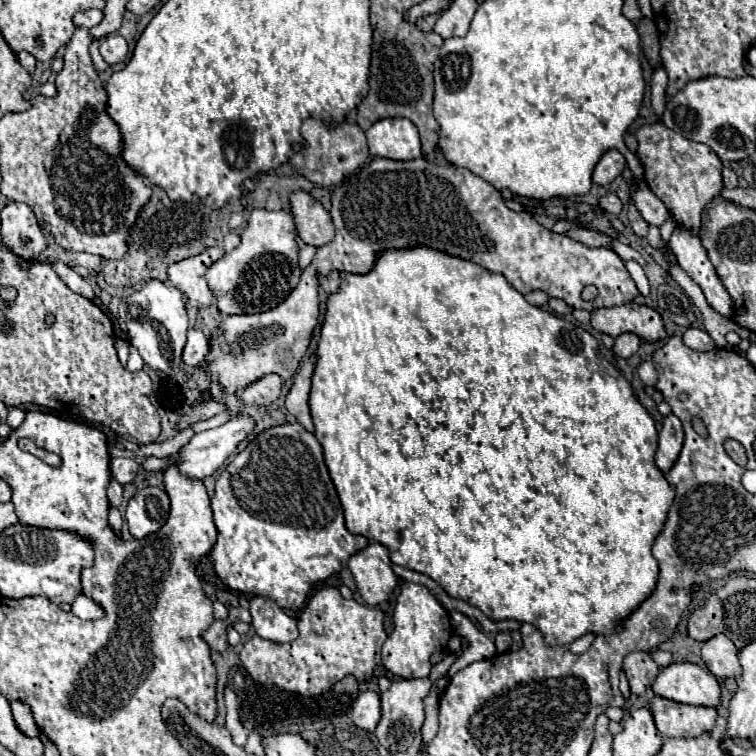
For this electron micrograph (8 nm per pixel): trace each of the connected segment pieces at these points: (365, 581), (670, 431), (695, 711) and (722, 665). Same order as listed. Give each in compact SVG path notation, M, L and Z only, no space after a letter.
M369 542L363 550L349 558L349 570L355 578L357 590L363 600L377 606L389 600L397 588L397 576L391 570L389 550L379 542Z
M669 414L663 418L663 428L659 432L659 448L655 454L655 464L661 468L661 472L669 472L673 466L673 460L677 460L683 444L683 428L681 420L675 414Z
M655 696L651 702L651 712L655 714L655 724L657 730L667 736L667 738L697 738L703 732L711 732L711 728L715 726L717 720L717 710L715 708L705 708L705 706L687 706L687 704L679 704L661 696Z
M717 634L711 640L707 640L701 648L701 658L707 670L721 680L741 676L737 648L725 634Z

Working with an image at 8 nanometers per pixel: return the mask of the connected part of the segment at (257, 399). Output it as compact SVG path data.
M267 374L259 380L255 380L253 384L249 384L243 394L241 400L245 404L257 404L257 406L269 406L273 400L277 400L277 396L281 394L281 378L277 374Z

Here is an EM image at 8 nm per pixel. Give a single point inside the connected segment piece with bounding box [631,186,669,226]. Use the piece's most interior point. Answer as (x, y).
(652, 209)

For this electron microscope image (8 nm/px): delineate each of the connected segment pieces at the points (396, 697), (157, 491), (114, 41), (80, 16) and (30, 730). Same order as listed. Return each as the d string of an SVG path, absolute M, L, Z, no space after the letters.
M427 678L399 680L399 682L393 682L387 692L381 694L381 720L373 734L377 736L377 740L383 748L387 748L389 752L405 752L411 746L415 734L419 732L419 728L423 726L423 720L425 720L423 698L427 696L429 688L431 688L431 682Z
M143 486L135 492L135 496L127 504L127 524L129 532L135 538L143 538L147 534L157 532L169 516L169 498L165 490L157 486Z
M109 34L101 38L101 56L107 64L121 64L127 56L127 42L119 34Z
M85 10L85 12L77 12L73 16L73 24L75 26L85 26L85 28L91 28L91 26L97 26L103 18L103 12L101 10Z
M13 702L13 704L11 704L11 712L13 712L15 726L19 728L21 734L25 734L25 736L29 736L29 738L33 738L33 736L39 734L39 728L37 728L37 724L35 724L29 708L25 708L25 704Z

